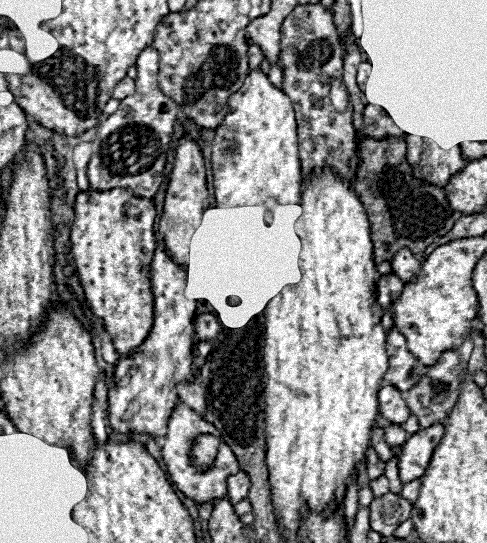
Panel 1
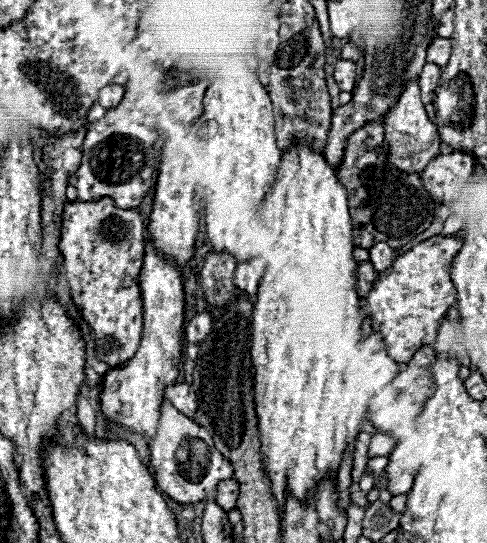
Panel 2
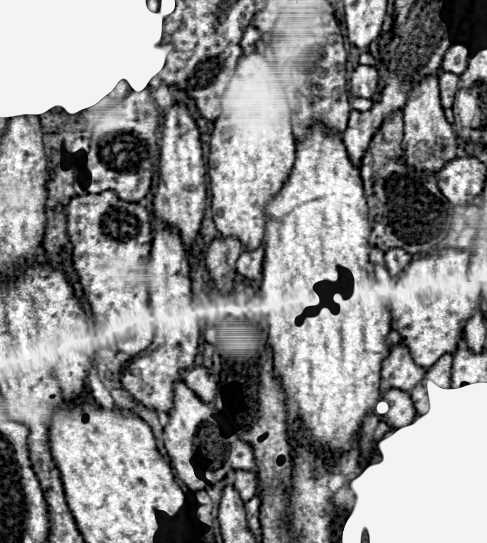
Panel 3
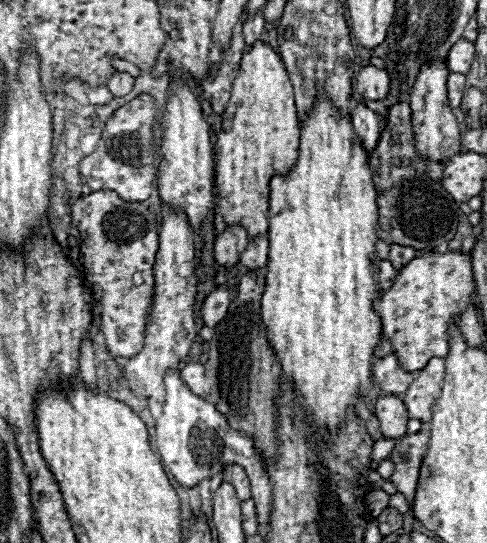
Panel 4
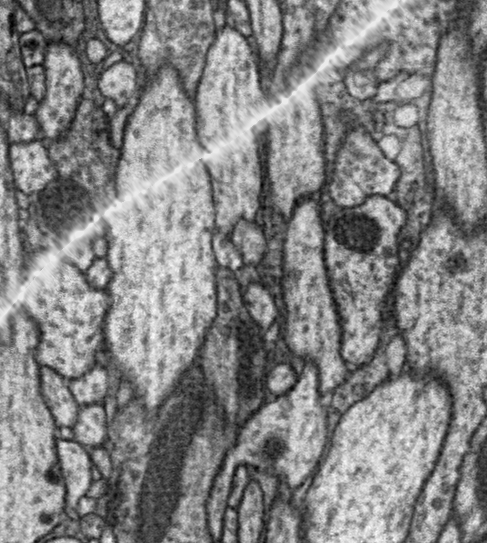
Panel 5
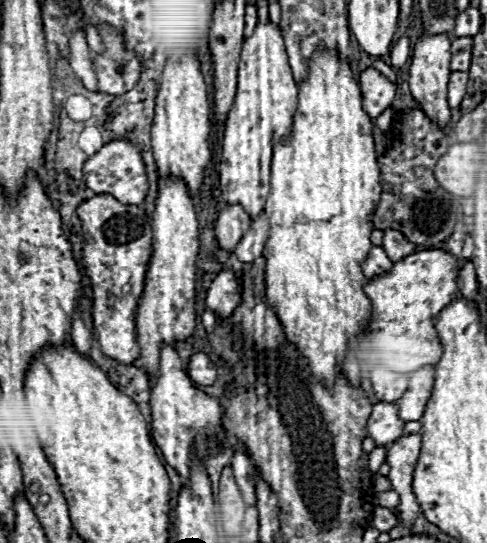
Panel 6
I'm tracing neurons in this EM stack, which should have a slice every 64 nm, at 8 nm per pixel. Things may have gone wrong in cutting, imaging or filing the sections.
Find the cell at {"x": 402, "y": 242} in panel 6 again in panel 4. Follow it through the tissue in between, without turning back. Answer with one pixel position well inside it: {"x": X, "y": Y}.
{"x": 399, "y": 256}

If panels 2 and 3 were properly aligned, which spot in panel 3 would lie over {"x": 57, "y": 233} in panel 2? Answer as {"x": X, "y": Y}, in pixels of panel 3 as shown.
{"x": 63, "y": 225}

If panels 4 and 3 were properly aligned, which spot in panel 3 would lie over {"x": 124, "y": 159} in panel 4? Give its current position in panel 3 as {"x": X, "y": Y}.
{"x": 118, "y": 160}

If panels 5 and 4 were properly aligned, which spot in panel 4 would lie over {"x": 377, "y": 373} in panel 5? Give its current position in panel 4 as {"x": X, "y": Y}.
{"x": 103, "y": 368}

